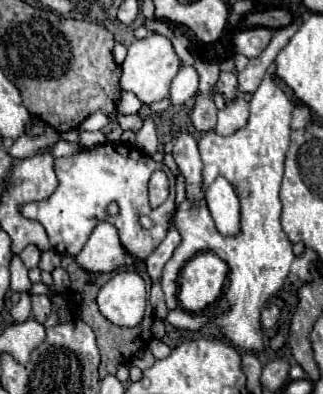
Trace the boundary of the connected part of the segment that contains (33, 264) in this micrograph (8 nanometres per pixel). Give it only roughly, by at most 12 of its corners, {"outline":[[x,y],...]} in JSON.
{"outline":[[29,244],[19,258],[31,270],[41,260],[41,250]]}

